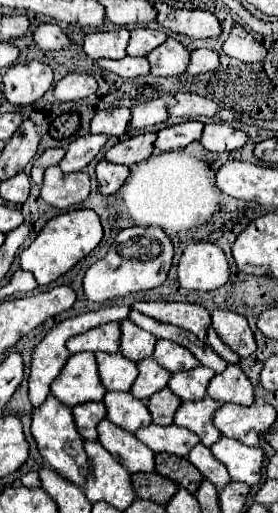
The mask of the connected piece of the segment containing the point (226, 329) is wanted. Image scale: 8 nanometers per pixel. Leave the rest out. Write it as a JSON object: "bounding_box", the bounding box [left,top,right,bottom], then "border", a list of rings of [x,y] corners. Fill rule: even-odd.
{"bounding_box":[213,310,255,358],"border":[[[213,310],[213,328],[219,338],[241,358],[247,358],[255,352],[255,336],[247,324],[247,318],[231,310]]]}

